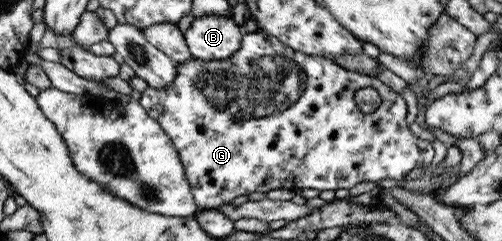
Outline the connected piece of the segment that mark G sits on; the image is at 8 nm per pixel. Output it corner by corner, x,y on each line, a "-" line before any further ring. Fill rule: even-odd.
257,30
252,33
243,32
239,48
235,50
235,52
231,54
230,57
224,59
207,59
206,61
204,61
203,59
187,59
185,62
177,64
175,78
170,85
164,86
162,89
151,88
148,86
140,93
141,97
138,100
139,106
142,106
143,110
146,110
147,116
154,118
155,122
159,123
159,126
163,129
163,133
171,140
171,143
175,147
178,157
180,158
182,167
184,168
184,175
186,176
187,182
189,183
190,193
192,194
194,203
198,206
198,208
218,208
218,206
221,206
222,204
229,203
231,200
233,200
233,198
235,198
235,196
247,196
248,194
251,194
251,192
266,193
269,192
269,190
277,190
277,188
285,188
285,190
291,190
295,192
302,188
314,188
318,191
335,191
337,190
337,188
349,189
354,184
357,184
357,182
376,182
377,180
383,180
383,178
391,178
391,180
400,180
403,175
409,172
409,170
413,170
413,168
417,167
425,167
426,165
428,165
429,162
431,162
433,156
433,149
431,148
432,146
430,142
427,142
427,140
420,140
419,138
416,138
415,136
413,136
413,134
411,134
411,131
409,131
407,122
405,122
404,119
407,104
404,104
403,97
401,97
398,92
396,93
388,85
383,84
378,78
375,78
374,76
370,77
364,74
359,74
355,71
351,71
350,69
343,68
342,66
337,66
337,64
335,64
334,61
329,58
325,58
322,56
309,56
303,54
302,52
291,50
288,46
285,46
285,44
279,42
279,40
277,40
274,36
271,36
270,34
267,34
266,32
263,32
261,30
-
367,86
372,86
377,91
377,94
380,98
380,104
373,110
372,113
362,113
361,111
359,111
359,109
357,109
357,106
353,101
353,94
355,94
355,91
359,90
359,88
367,88

